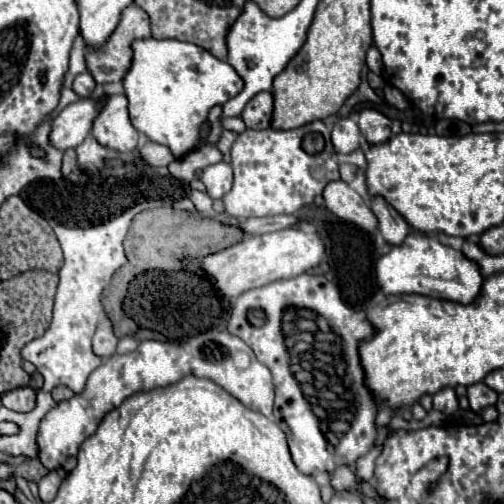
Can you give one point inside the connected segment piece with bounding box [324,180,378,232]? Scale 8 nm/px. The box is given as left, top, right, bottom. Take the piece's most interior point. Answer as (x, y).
(339, 197)

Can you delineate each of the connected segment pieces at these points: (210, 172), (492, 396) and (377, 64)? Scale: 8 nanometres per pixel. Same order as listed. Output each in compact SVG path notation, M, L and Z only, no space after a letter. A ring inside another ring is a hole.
M228 162L212 164L202 172L200 180L206 186L206 194L212 200L222 198L232 188L232 166Z
M478 382L478 384L470 384L468 386L468 402L470 402L470 410L480 414L486 406L494 406L498 400L498 394L484 386L484 382Z
M372 46L372 48L368 50L368 54L366 54L366 64L368 64L368 68L370 68L372 72L376 72L376 74L382 72L382 56L380 56L380 52L378 52L376 46Z

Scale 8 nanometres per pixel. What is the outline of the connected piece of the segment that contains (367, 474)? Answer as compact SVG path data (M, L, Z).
M380 444L380 446L374 446L364 458L360 458L360 460L356 462L356 466L360 466L360 470L358 470L360 478L372 480L372 476L374 476L374 462L376 462L376 458L380 456L380 452L382 452L382 444Z

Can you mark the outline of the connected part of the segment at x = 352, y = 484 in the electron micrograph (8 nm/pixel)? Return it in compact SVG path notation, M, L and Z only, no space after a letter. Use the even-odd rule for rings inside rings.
M340 466L340 468L334 472L334 476L332 476L332 486L334 486L336 490L352 490L352 488L358 488L358 480L356 480L356 476L352 474L350 468Z

